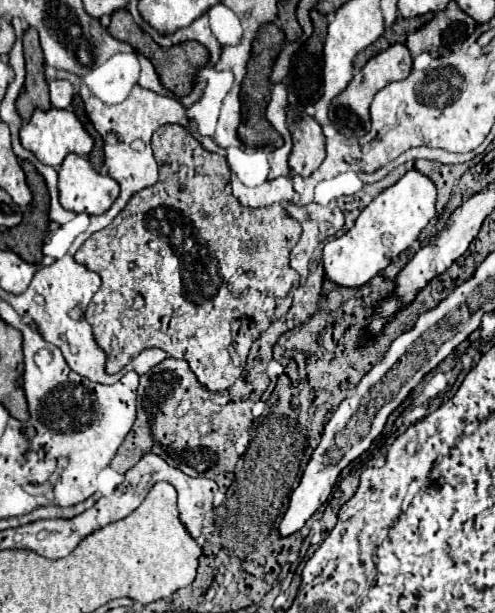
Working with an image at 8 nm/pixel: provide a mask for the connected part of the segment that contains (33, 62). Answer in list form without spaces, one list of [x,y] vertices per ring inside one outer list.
[[[29,28],[23,36],[23,48],[25,48],[25,64],[27,64],[27,78],[25,86],[17,98],[17,110],[23,122],[31,118],[35,108],[49,110],[49,88],[47,80],[43,76],[45,70],[45,60],[43,60],[43,50],[39,46],[39,36],[35,28]]]

